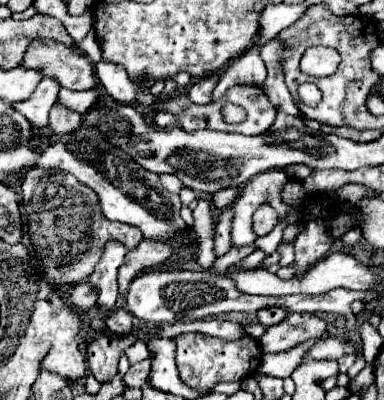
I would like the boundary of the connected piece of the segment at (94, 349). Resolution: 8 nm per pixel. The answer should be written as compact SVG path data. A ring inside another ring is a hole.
M100 331L86 347L86 359L88 359L90 373L102 383L110 381L118 373L120 353L126 351L126 347L134 345L136 339L138 337L134 333L126 335L124 339L116 339L116 337L110 337L108 333Z

